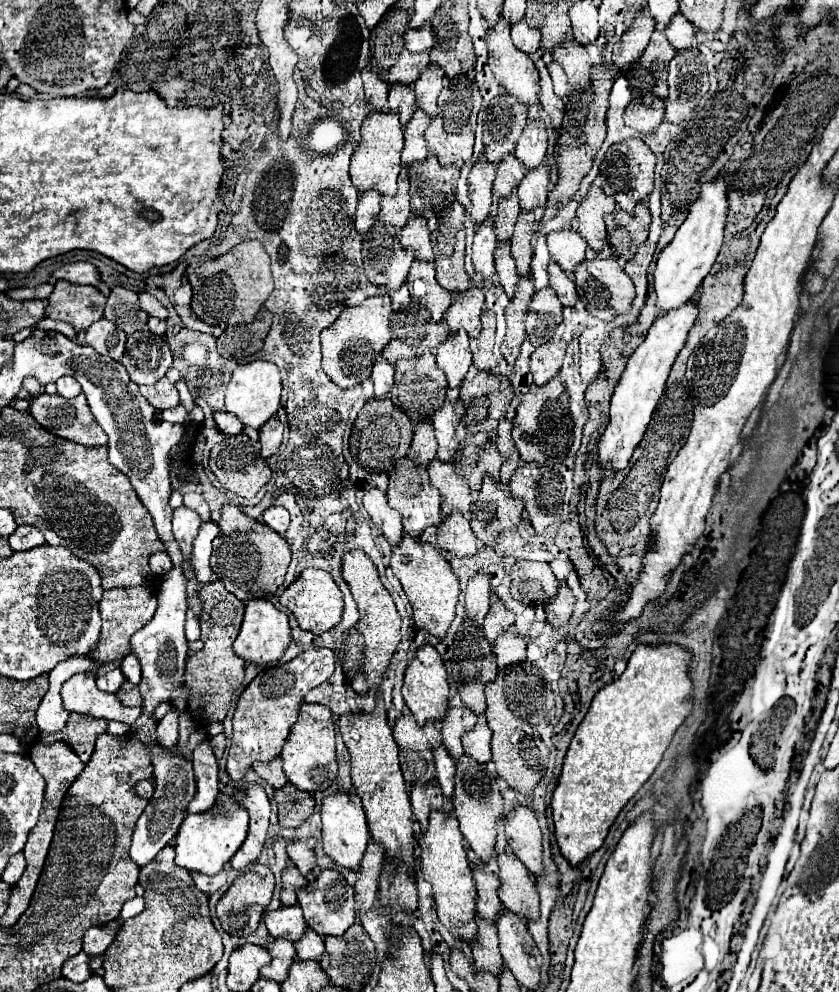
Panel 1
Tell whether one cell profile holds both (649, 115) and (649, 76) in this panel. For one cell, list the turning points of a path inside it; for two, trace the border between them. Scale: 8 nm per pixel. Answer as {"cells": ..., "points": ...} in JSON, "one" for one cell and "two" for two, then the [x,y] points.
{"cells":"two","points":[[632,98],[640,99],[645,105],[652,105],[652,102],[656,98],[661,98],[663,101]]}

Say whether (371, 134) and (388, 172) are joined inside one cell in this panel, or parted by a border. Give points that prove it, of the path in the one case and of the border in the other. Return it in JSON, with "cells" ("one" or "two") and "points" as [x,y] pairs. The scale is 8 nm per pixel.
{"cells":"one","points":[[378,154]]}

